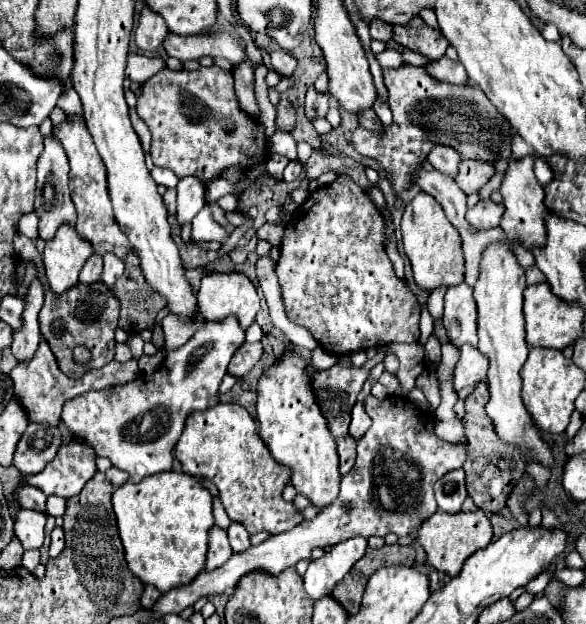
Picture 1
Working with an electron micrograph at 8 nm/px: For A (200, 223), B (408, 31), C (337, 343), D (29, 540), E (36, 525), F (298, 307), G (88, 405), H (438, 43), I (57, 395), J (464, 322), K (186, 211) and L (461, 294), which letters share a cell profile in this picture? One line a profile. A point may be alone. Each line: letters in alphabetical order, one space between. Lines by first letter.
A
B H
C F
D E
G
I
J L
K

